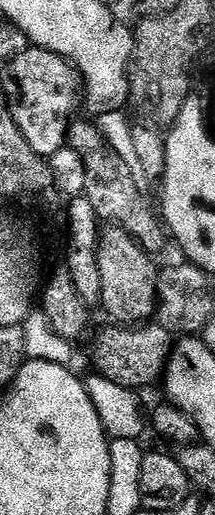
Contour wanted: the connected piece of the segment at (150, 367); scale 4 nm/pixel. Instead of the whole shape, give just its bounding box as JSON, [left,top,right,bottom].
[90,321,172,389]

